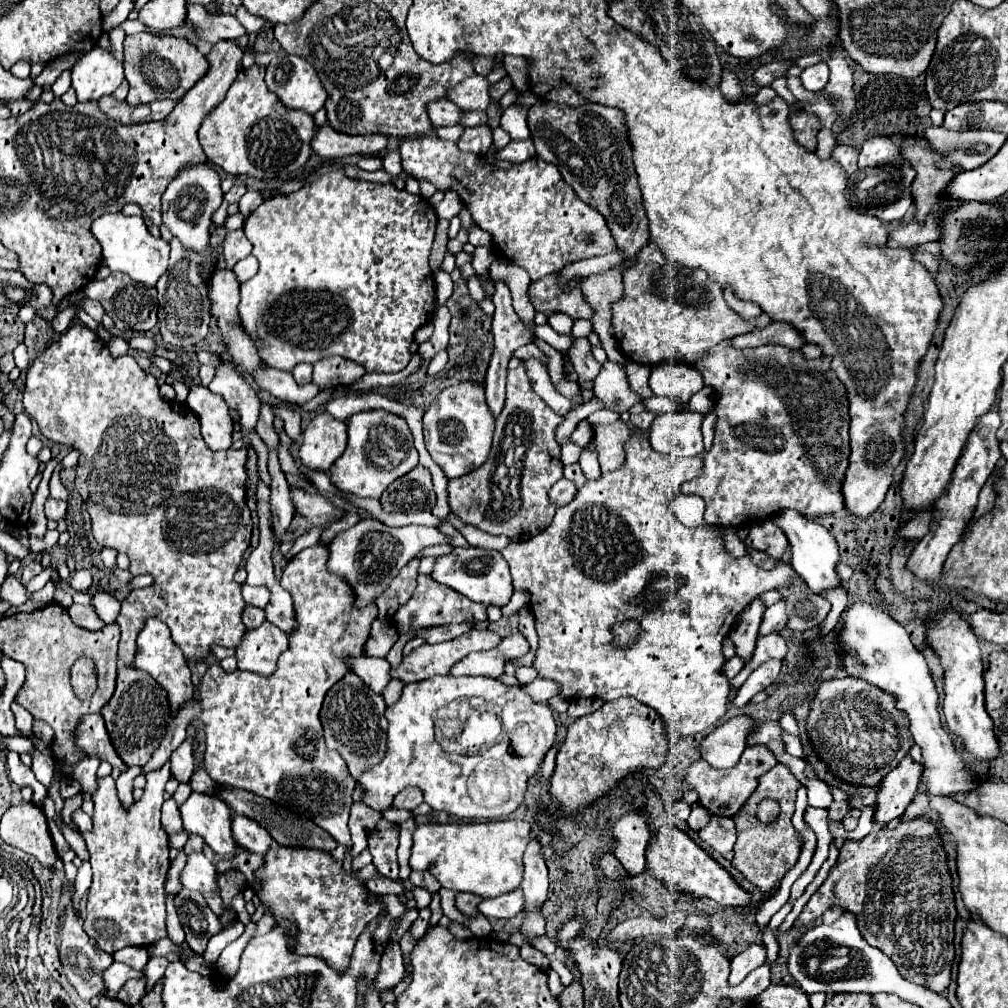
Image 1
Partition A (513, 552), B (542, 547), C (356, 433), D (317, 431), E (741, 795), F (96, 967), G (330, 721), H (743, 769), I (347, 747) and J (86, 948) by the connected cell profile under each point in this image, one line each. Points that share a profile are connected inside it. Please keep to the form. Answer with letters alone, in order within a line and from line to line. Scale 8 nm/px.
A B
C
D
E H
F J
G I

